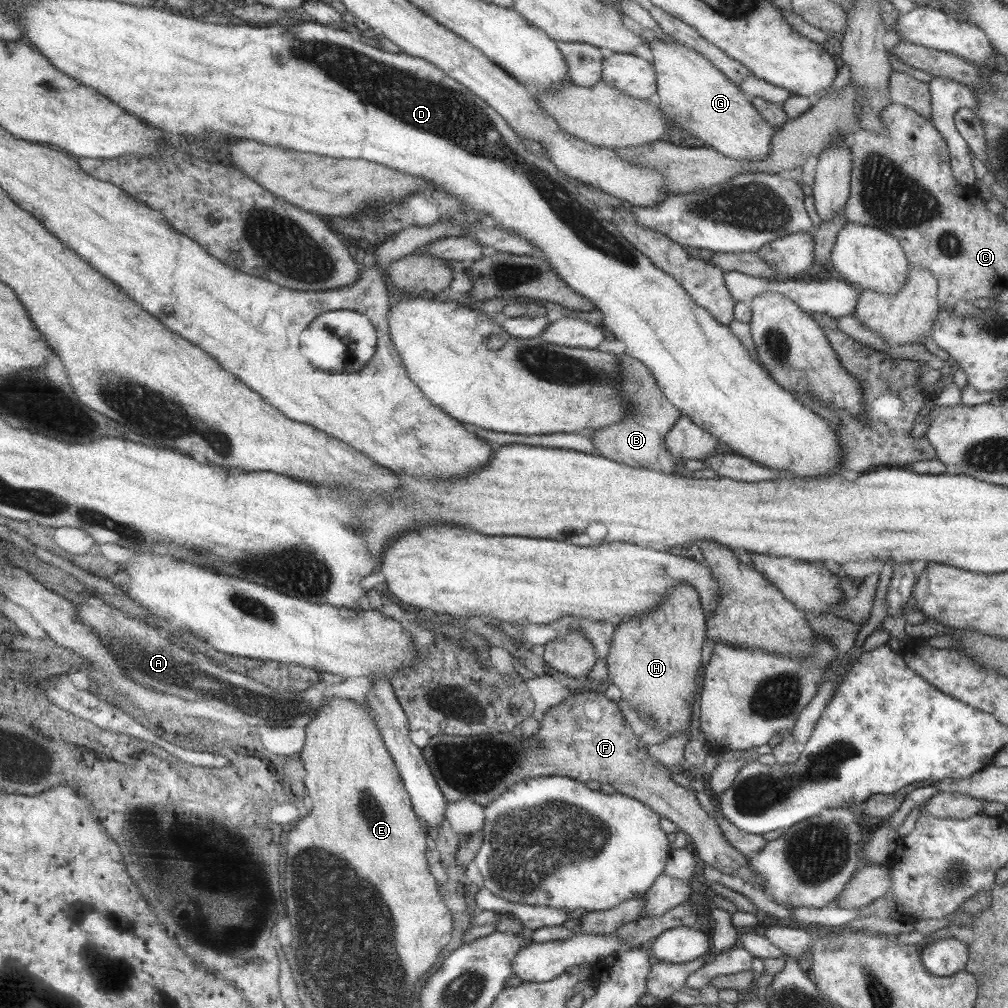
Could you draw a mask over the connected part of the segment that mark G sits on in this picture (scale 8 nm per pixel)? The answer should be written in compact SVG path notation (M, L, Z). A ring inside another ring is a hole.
M653 39L648 43L652 52L652 65L655 73L656 92L654 98L659 98L661 106L659 110L671 122L674 127L685 130L689 134L701 140L706 147L713 148L716 152L732 159L749 159L756 161L769 154L769 146L773 134L777 128L771 127L761 119L761 116L750 103L750 97L743 94L742 90L735 86L718 68L715 68L709 60L696 50L687 48L675 40L662 41Z

